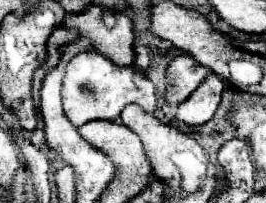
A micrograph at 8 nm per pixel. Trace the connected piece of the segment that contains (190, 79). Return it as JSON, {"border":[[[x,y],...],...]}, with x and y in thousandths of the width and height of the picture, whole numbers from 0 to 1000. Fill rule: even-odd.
{"border":[[[673,271],[635,310],[635,379],[650,379],[650,419],[620,429],[620,507],[628,517],[680,517],[786,369],[756,310],[741,310],[718,271]]]}

